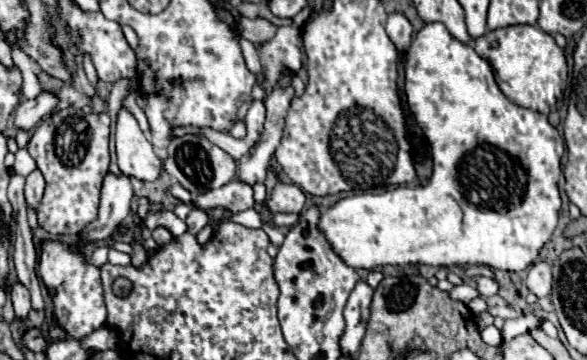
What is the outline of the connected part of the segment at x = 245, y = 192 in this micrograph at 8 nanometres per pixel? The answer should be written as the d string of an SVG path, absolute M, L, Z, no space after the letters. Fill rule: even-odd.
M230 181L228 185L220 189L212 189L210 193L198 195L196 197L198 209L210 209L210 207L224 207L230 213L240 213L250 207L254 207L254 197L252 197L252 187L246 185L244 181Z

